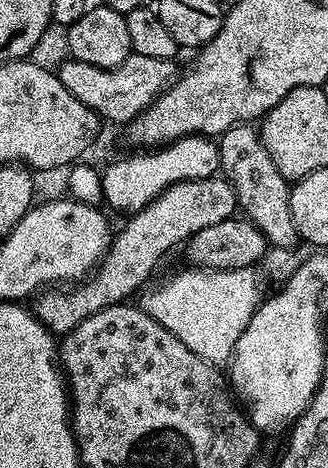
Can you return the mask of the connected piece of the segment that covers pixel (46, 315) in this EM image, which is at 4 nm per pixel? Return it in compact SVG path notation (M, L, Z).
M225 177L197 178L187 182L177 182L149 202L144 209L131 213L122 231L113 235L106 257L98 264L89 280L79 281L69 288L47 288L37 295L38 303L32 306L38 319L56 336L69 334L76 324L88 316L109 306L117 306L133 290L141 291L150 273L158 266L158 261L169 250L174 250L189 242L196 232L212 228L224 220L235 217L239 209L238 196L232 184Z

